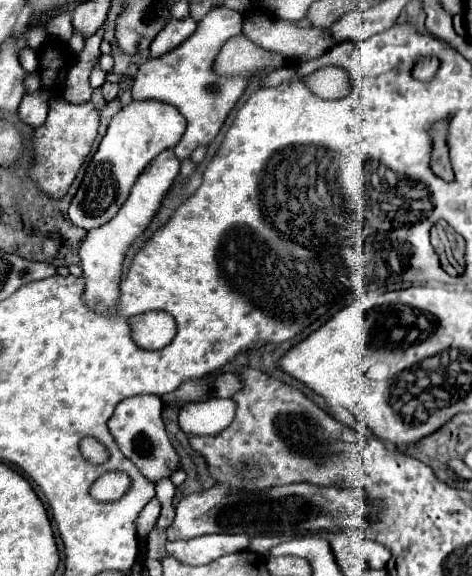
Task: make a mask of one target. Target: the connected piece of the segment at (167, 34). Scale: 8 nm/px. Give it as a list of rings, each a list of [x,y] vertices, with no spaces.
[[[185,17],[185,19],[171,19],[163,31],[153,39],[149,51],[151,57],[159,57],[171,49],[175,49],[179,43],[183,43],[193,31],[197,29],[197,21],[193,17]]]

